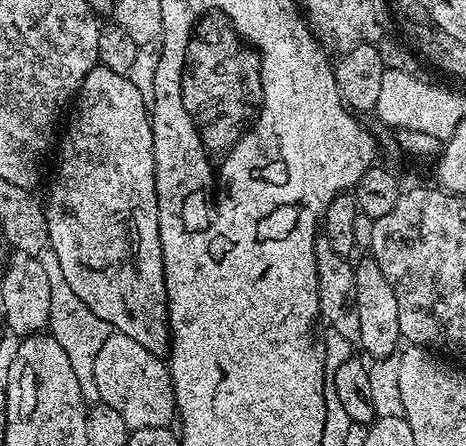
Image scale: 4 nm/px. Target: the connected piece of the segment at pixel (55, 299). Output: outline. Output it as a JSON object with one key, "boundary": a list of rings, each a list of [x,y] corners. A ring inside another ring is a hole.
{"boundary":[[[47,249],[39,255],[44,269],[46,269],[47,280],[50,281],[50,315],[48,327],[50,334],[66,349],[66,357],[70,357],[70,366],[78,376],[78,385],[82,385],[82,397],[85,403],[95,405],[100,402],[98,384],[94,381],[94,357],[98,357],[98,349],[106,345],[110,328],[102,317],[95,313],[80,300],[78,293],[66,285],[66,277],[62,274],[62,265],[58,265],[58,257]]]}

